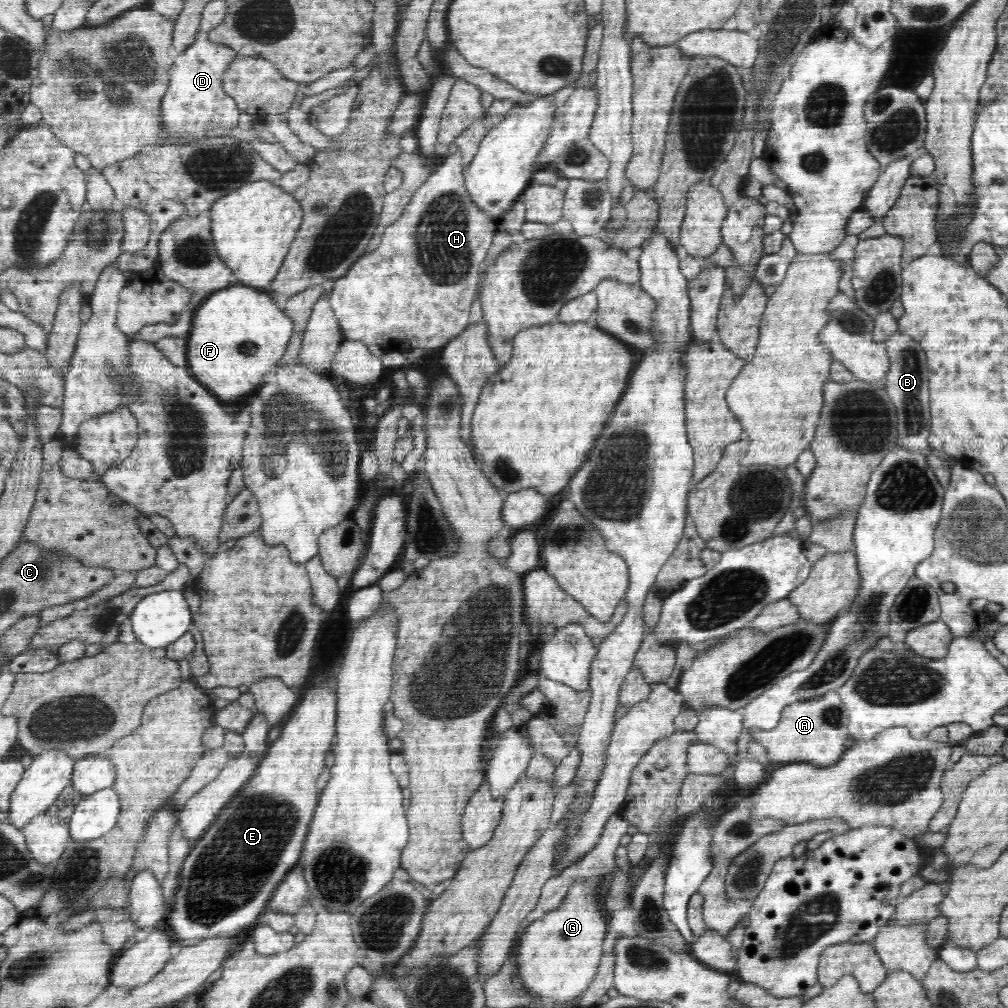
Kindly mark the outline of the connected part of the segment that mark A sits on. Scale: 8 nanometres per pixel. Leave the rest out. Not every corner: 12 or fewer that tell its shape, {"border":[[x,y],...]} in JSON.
{"border":[[837,691],[747,731],[768,763],[832,766],[850,746]]}

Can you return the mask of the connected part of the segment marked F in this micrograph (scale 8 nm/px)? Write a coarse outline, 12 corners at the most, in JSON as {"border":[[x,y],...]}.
{"border":[[250,286],[195,310],[186,367],[222,400],[282,358],[292,319]]}

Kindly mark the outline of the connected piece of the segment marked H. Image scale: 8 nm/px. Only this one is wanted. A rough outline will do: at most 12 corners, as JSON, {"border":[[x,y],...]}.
{"border":[[442,158],[335,280],[344,339],[441,351],[498,221]]}

